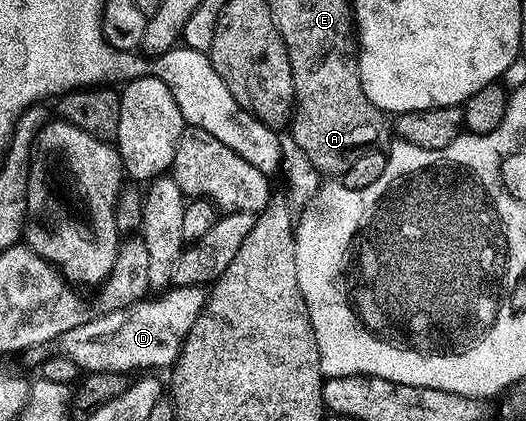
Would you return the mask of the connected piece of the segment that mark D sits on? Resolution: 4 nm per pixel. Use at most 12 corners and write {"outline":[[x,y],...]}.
{"outline":[[198,286],[89,317],[57,351],[85,373],[171,367]]}

